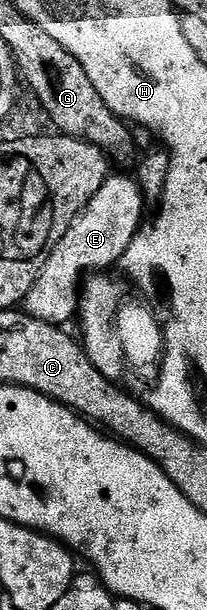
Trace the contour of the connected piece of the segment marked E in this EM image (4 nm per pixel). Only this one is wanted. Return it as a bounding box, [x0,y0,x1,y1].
[27,175,145,326]

